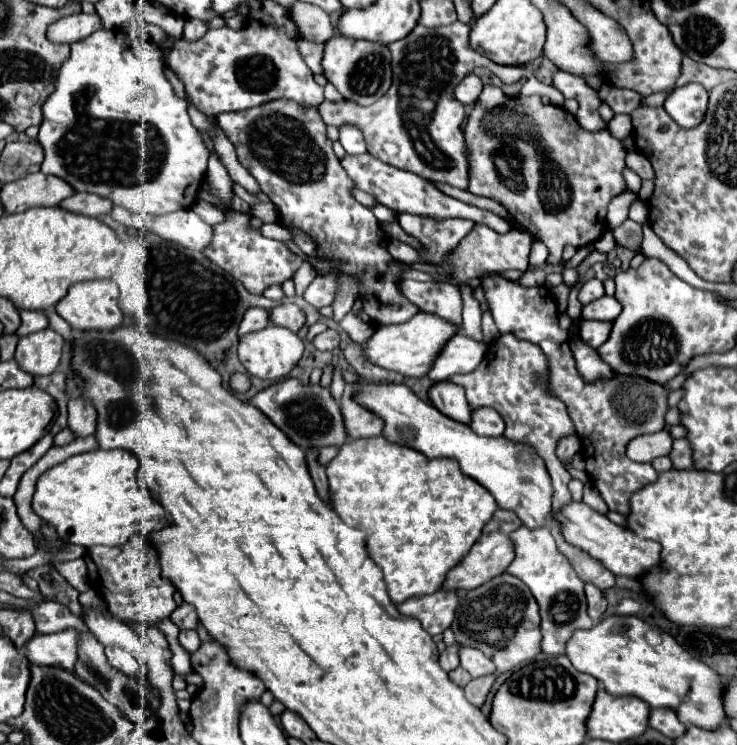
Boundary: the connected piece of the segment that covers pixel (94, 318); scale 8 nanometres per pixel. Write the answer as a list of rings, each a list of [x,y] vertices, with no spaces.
[[[111,280],[73,284],[67,296],[55,306],[55,312],[69,322],[73,330],[113,330],[123,322],[115,296],[117,286]]]

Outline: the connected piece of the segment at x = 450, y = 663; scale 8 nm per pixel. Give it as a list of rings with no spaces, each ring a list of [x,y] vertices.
[[[447,646],[441,656],[439,656],[439,662],[441,662],[441,668],[451,672],[453,668],[459,666],[459,656],[457,656],[457,648],[455,646]]]

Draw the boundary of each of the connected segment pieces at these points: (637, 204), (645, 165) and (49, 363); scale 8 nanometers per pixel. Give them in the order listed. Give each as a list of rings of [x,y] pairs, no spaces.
[[[637,198],[637,200],[629,206],[628,218],[642,225],[647,223],[649,220],[649,207],[647,206],[643,200]]]
[[[629,152],[627,154],[627,168],[633,170],[635,174],[639,174],[643,180],[645,178],[653,180],[653,168],[651,168],[649,160],[641,152]]]
[[[51,326],[19,338],[15,362],[31,376],[49,376],[61,364],[63,338]]]

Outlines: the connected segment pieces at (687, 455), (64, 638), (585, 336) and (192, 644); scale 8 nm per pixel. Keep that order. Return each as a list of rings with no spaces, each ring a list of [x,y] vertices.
[[[687,438],[675,440],[673,442],[673,450],[671,450],[669,456],[671,456],[675,468],[679,468],[679,470],[693,468],[693,448],[691,448],[691,444],[689,444]]]
[[[75,628],[57,634],[39,634],[27,642],[27,656],[33,664],[59,666],[73,672],[79,660],[79,642],[81,634]]]
[[[585,320],[579,328],[579,336],[585,344],[599,348],[605,340],[609,340],[613,330],[613,322],[601,322],[601,320]]]
[[[181,630],[179,642],[181,642],[181,646],[183,646],[187,652],[195,652],[195,650],[199,648],[199,644],[201,644],[201,640],[199,640],[199,636],[197,636],[195,630]]]

